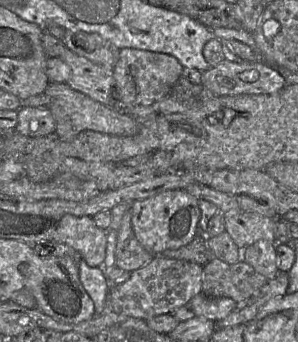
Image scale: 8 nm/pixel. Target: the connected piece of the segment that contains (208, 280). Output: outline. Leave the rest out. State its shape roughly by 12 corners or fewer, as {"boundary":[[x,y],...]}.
{"boundary":[[213,257],[202,294],[249,299],[268,281],[243,260]]}

